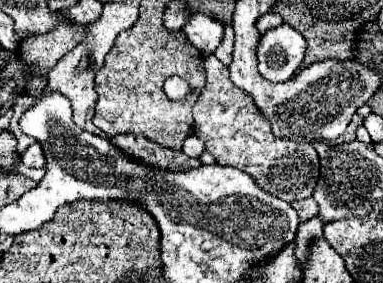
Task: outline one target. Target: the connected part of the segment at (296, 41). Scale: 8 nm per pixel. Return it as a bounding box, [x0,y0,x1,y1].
[258,25,306,83]

